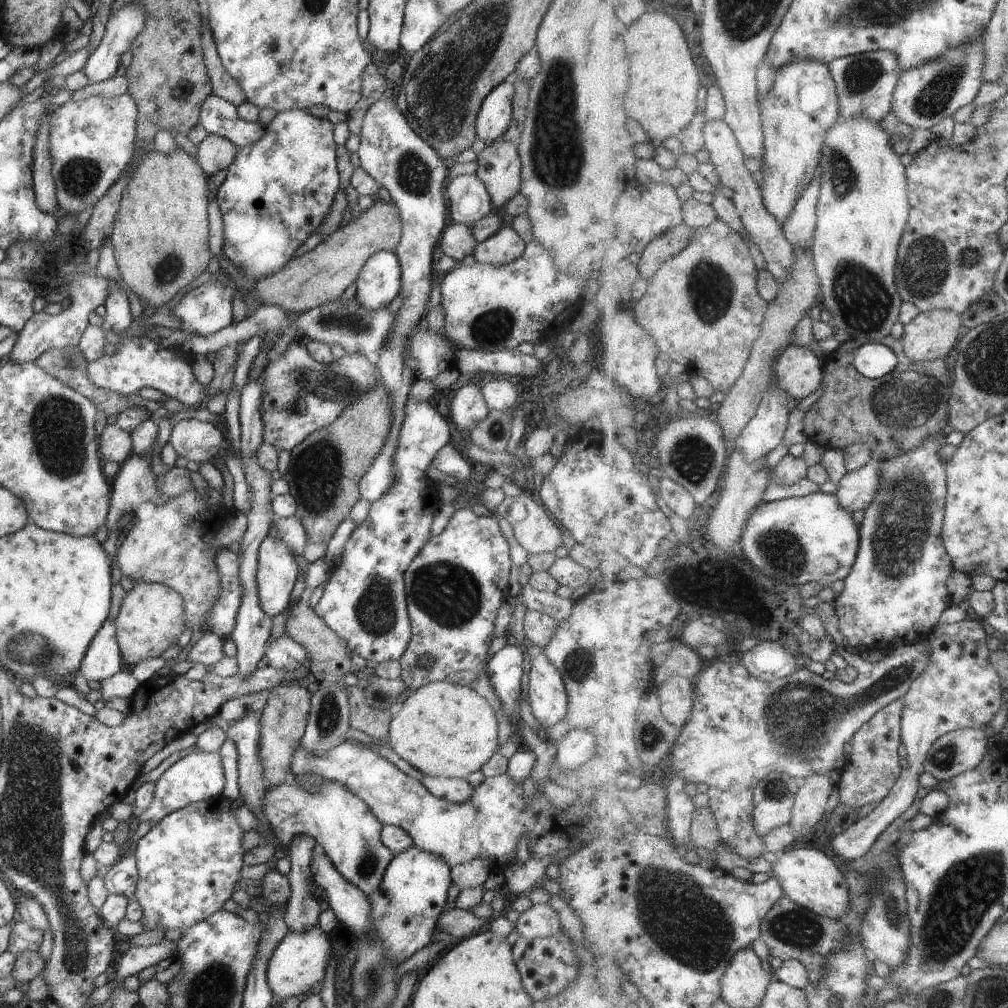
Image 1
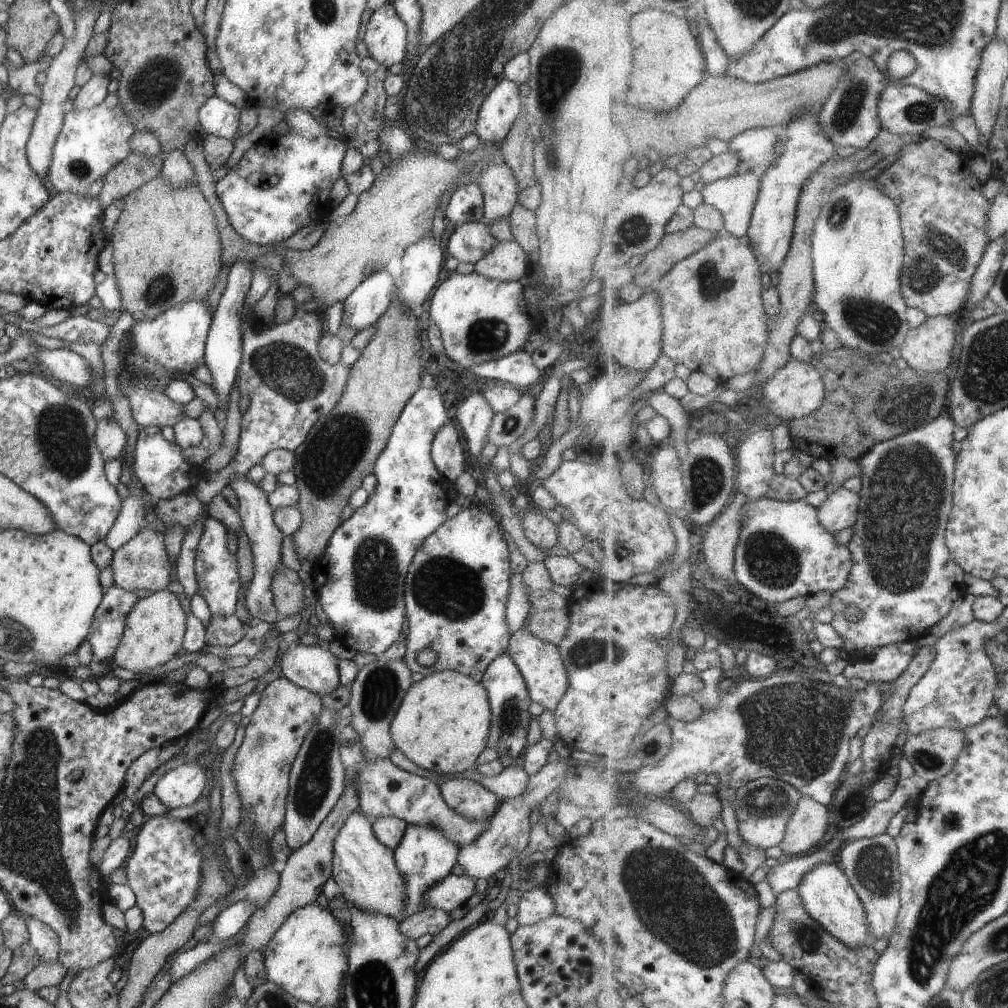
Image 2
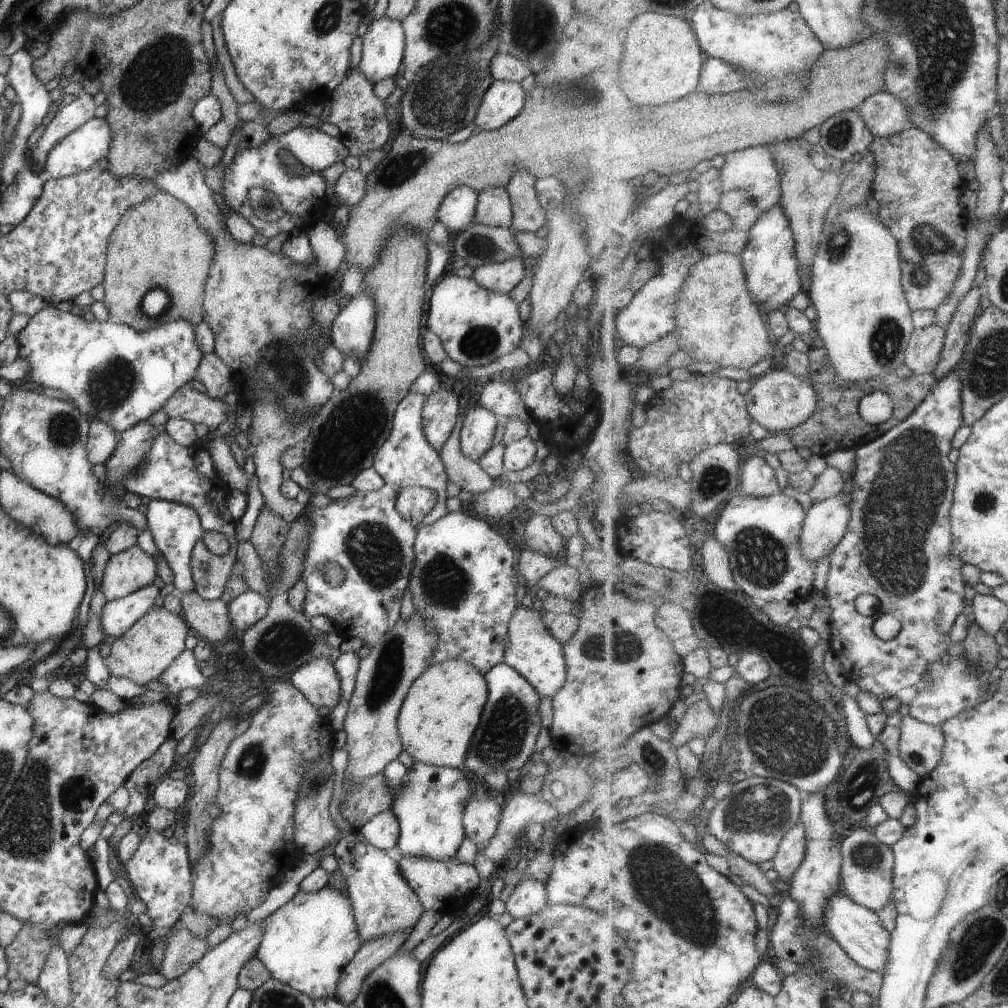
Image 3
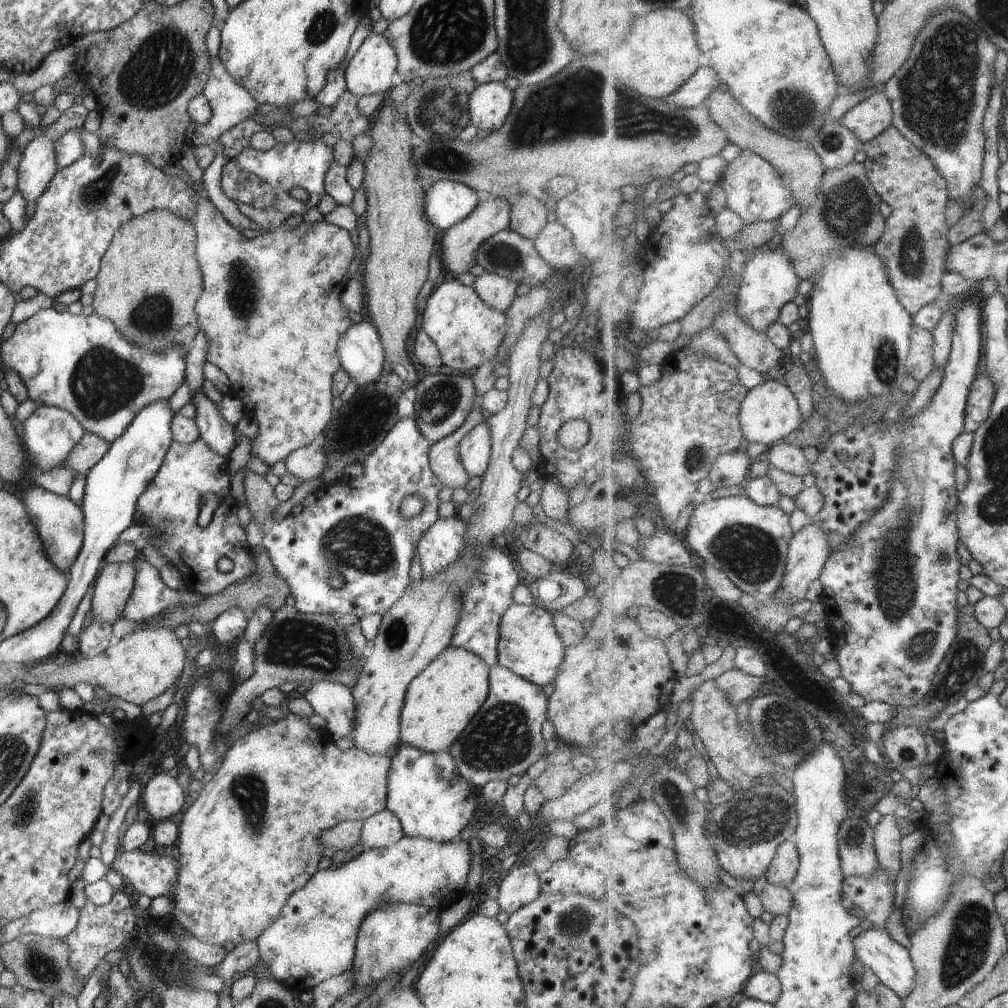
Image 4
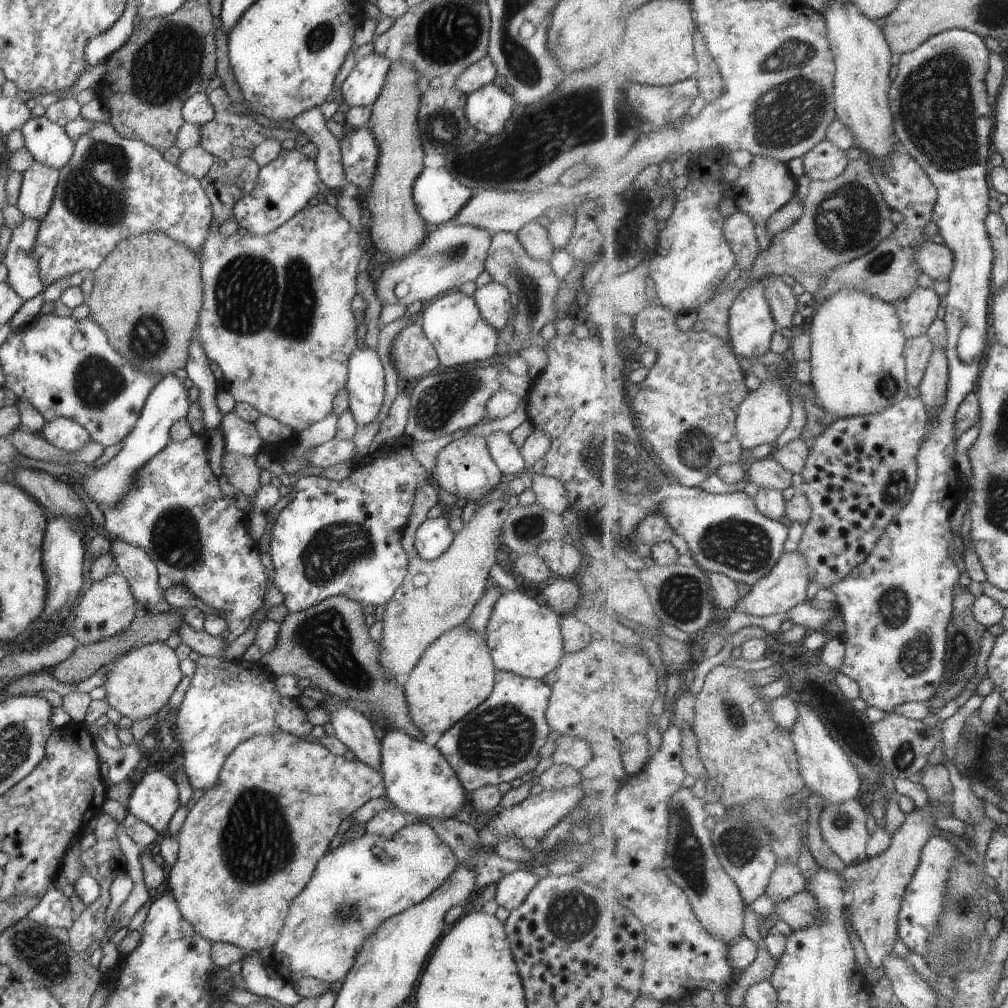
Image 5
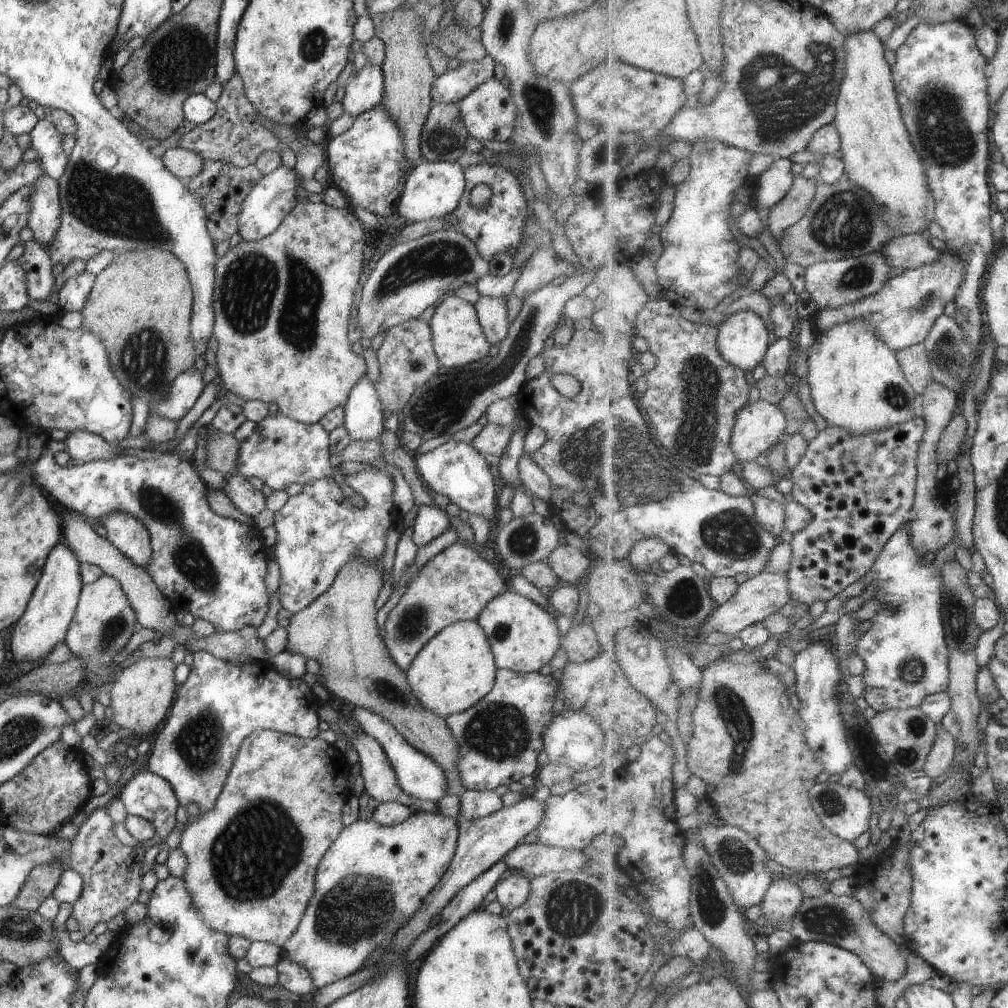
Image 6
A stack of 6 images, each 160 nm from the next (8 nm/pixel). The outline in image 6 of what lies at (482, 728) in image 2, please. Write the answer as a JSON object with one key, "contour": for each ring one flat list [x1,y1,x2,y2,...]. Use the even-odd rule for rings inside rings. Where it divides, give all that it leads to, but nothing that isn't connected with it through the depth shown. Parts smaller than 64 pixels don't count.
{"contour":[[457,621,421,647,405,671,413,696,428,711,445,718,461,712,483,698,494,683,496,666,489,643,476,621]]}

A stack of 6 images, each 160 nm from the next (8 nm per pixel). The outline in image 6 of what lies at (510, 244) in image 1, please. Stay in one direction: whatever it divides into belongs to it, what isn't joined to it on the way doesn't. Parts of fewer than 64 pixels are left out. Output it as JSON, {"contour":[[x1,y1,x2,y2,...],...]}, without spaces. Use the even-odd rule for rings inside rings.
{"contour":[[481,295,472,305,486,341,490,346,498,345,505,338,510,323,505,314,505,299]]}

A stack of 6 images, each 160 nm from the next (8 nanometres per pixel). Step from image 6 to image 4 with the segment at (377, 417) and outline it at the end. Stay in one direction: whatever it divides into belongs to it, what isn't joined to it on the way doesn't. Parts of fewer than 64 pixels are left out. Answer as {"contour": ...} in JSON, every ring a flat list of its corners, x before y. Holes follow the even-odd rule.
{"contour":[[368,318,347,327,339,339,336,353,340,367,357,388,379,378,384,354,379,335]]}

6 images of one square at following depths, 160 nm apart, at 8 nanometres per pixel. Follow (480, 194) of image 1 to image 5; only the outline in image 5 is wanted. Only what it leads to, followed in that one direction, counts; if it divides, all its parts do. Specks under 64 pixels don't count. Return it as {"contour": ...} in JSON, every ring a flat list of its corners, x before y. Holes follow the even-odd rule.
{"contour":[[423,167,412,184,412,201,419,216,430,229,437,228,450,220,461,208,462,204,471,196,472,190,463,186,445,167]]}

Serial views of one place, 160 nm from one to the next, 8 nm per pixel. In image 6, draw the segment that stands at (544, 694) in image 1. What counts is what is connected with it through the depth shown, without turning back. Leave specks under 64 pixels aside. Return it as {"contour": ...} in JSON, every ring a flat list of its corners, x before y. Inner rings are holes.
{"contour":[[504,590,490,600,476,618,483,630,497,669,528,673,546,670,547,662,561,644,555,618,543,607,511,590]]}

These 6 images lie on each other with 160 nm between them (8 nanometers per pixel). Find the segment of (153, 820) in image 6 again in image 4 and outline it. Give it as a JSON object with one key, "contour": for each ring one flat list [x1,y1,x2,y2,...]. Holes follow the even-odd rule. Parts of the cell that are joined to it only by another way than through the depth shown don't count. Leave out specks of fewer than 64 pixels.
{"contour":[[163,770,149,773,142,784,140,799,145,812,157,821,164,821,185,807,183,792,175,777]]}

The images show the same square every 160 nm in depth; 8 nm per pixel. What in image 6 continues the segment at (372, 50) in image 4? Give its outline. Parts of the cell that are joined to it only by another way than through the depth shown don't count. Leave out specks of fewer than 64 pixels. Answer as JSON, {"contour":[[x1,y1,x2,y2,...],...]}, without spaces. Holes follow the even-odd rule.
{"contour":[[365,65,361,70,350,76,346,82,345,93,342,101,342,112,351,116,359,116,362,112,373,108,376,104,380,104,384,93,382,70,380,67,372,67,371,65]]}

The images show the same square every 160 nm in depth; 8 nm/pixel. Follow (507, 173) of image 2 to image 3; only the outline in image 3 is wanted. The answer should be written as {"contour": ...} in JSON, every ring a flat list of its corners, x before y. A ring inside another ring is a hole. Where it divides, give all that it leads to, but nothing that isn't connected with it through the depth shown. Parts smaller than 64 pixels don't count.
{"contour":[[497,187,478,193,473,223,486,227,509,227,512,219,507,188]]}

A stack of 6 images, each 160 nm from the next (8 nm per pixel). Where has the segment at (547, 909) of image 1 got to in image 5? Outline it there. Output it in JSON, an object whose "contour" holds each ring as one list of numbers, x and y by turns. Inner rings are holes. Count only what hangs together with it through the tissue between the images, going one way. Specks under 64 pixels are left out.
{"contour":[[525,869,506,874,495,883,495,902,508,911,517,908,525,900,526,894,537,884,538,879]]}

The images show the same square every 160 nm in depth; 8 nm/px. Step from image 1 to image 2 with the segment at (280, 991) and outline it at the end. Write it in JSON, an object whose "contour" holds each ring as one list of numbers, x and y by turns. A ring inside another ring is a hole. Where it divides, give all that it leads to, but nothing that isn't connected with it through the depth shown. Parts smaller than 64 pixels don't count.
{"contour":[[313,901,290,912,261,953,267,981,274,982,287,994,303,1002,333,1007,340,1004,351,933,345,933,343,925,331,911,319,905]]}

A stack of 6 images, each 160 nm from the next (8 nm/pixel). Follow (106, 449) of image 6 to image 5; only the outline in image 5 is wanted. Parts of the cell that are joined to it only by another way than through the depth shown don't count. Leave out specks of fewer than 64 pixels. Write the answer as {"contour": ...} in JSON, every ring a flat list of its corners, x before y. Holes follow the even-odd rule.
{"contour":[[63,417,46,421,41,429,41,436,55,448,68,453,84,447,91,441,88,432,80,424]]}

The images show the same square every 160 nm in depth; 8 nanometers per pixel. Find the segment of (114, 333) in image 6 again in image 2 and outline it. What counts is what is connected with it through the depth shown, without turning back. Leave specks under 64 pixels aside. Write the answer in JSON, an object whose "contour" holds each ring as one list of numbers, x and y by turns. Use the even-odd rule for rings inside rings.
{"contour":[[157,174,124,199,108,241,112,248,115,284,120,294,119,310,129,312,134,322,148,321,175,303,203,299,208,295,222,266,221,245,211,208,195,182,173,187]]}

